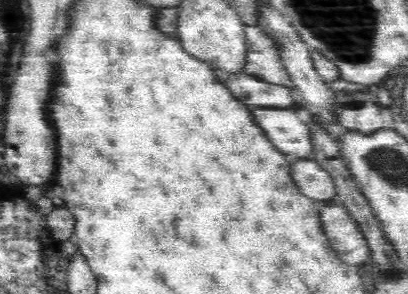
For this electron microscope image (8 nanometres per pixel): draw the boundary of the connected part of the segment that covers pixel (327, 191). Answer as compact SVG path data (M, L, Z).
M308 159L293 160L292 178L304 196L322 204L332 202L337 195L332 175L317 162Z

